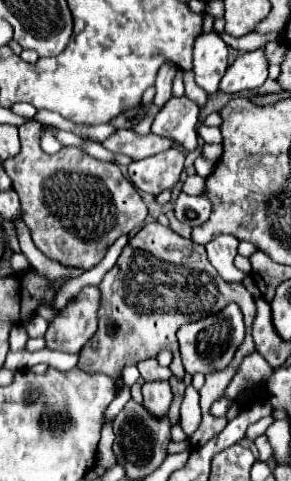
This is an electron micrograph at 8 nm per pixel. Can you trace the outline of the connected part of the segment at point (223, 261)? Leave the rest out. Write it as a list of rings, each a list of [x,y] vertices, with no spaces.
[[[217,235],[213,241],[209,241],[205,245],[211,265],[229,283],[239,283],[245,277],[245,273],[241,273],[233,265],[233,259],[237,255],[237,245],[239,245],[239,241],[233,235]]]

